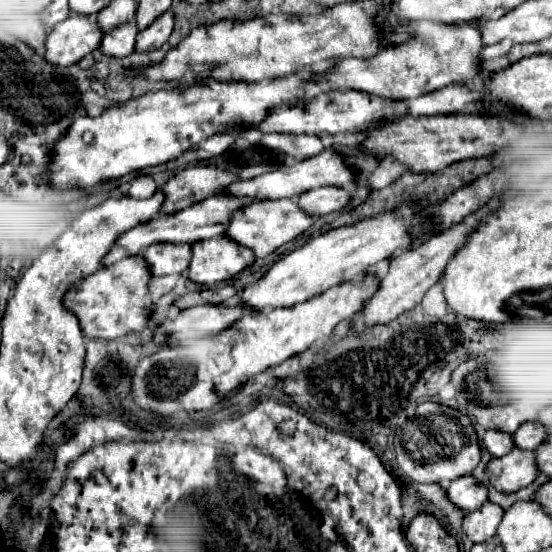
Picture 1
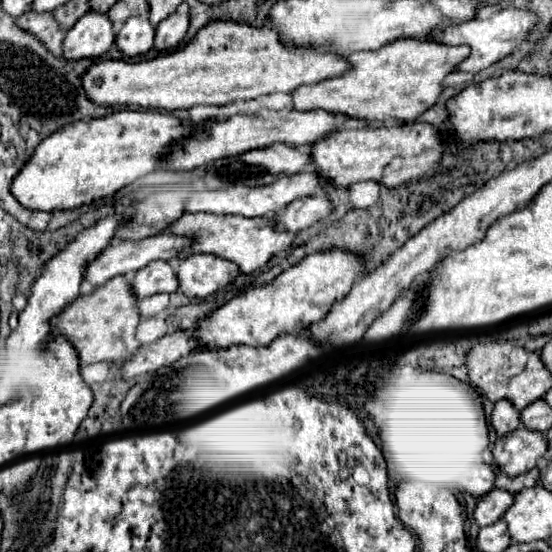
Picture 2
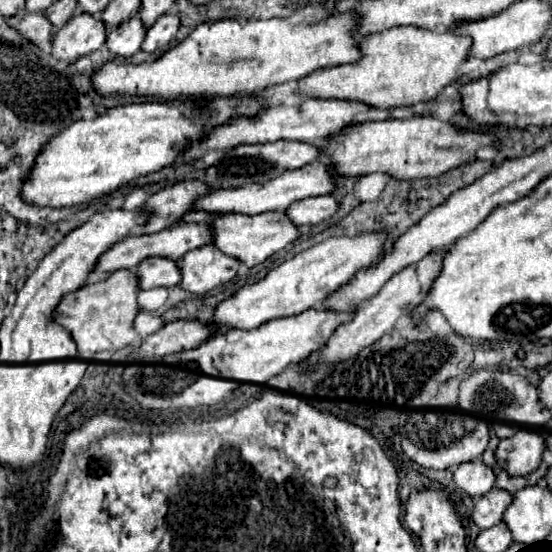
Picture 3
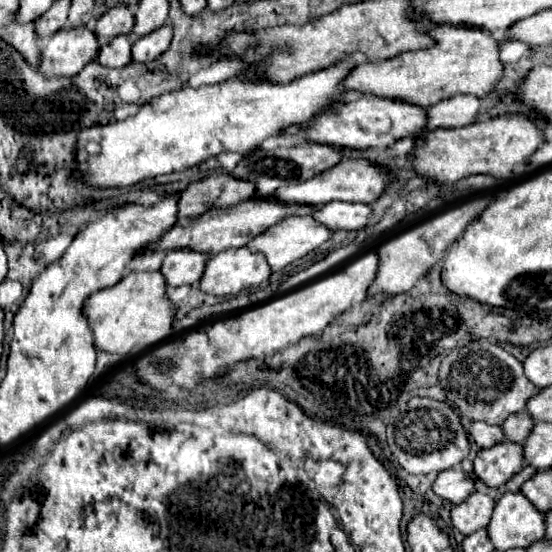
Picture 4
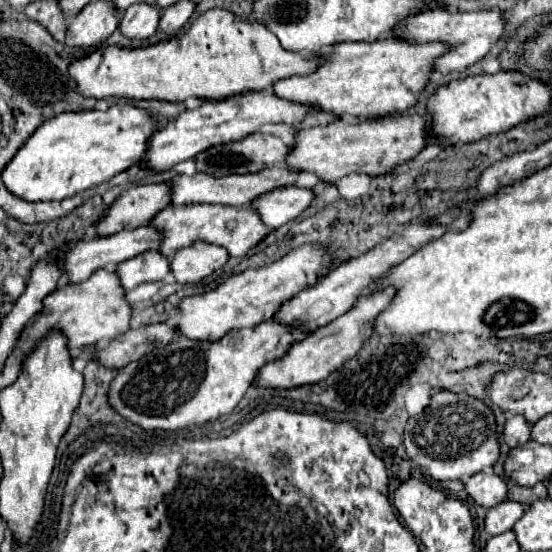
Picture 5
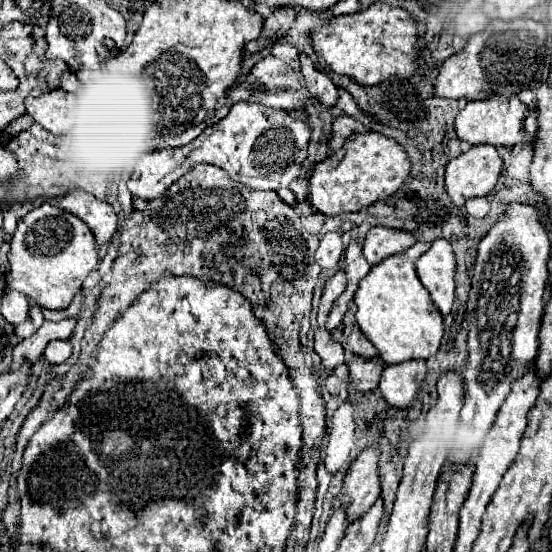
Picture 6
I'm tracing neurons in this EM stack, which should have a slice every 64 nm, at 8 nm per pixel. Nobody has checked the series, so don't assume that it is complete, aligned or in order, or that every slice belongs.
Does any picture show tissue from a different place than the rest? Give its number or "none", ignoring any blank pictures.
6

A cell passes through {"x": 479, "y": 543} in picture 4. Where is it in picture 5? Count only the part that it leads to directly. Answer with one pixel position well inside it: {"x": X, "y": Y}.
{"x": 501, "y": 550}

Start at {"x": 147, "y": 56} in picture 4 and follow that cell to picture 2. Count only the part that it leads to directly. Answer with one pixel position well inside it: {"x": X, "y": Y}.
{"x": 173, "y": 30}

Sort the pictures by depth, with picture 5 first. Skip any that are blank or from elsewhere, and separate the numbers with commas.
5, 2, 3, 1, 4

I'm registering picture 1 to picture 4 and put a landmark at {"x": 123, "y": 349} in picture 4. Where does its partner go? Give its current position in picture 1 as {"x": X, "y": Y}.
{"x": 115, "y": 333}

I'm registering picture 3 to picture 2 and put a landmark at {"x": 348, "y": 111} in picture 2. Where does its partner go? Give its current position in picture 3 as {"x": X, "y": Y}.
{"x": 343, "y": 103}

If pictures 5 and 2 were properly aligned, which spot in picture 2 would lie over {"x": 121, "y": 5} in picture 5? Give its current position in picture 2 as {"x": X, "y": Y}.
{"x": 123, "y": 12}

